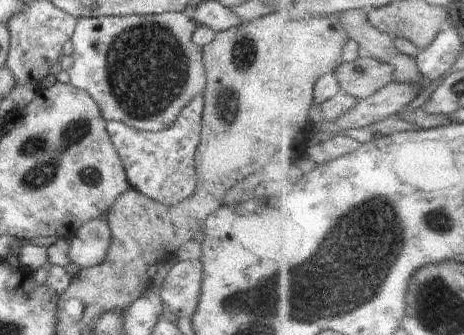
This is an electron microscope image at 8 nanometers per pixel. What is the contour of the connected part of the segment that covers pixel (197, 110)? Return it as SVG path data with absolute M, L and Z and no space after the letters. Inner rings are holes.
M198 95L182 109L172 127L158 132L140 131L122 122L106 120L105 129L124 167L130 189L137 190L148 199L166 207L174 207L194 195L194 157L200 144L203 109L203 97Z

